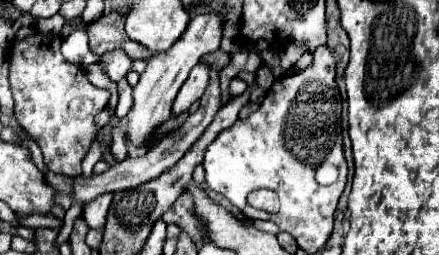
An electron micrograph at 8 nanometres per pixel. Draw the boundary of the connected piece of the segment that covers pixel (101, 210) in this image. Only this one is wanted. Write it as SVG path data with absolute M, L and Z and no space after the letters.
M105 193L105 195L99 195L97 199L93 199L91 203L87 203L83 207L83 219L87 221L87 225L91 229L97 229L101 231L103 225L105 225L105 215L107 215L107 209L111 205L111 199L113 199L113 193Z

